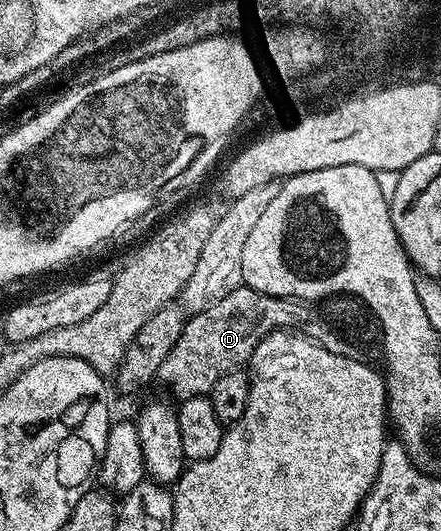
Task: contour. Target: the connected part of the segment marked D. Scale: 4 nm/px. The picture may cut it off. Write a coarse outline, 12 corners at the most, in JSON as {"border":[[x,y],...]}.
{"border":[[242,284],[184,320],[158,384],[206,397],[257,343],[298,331],[333,351],[314,308]]}

